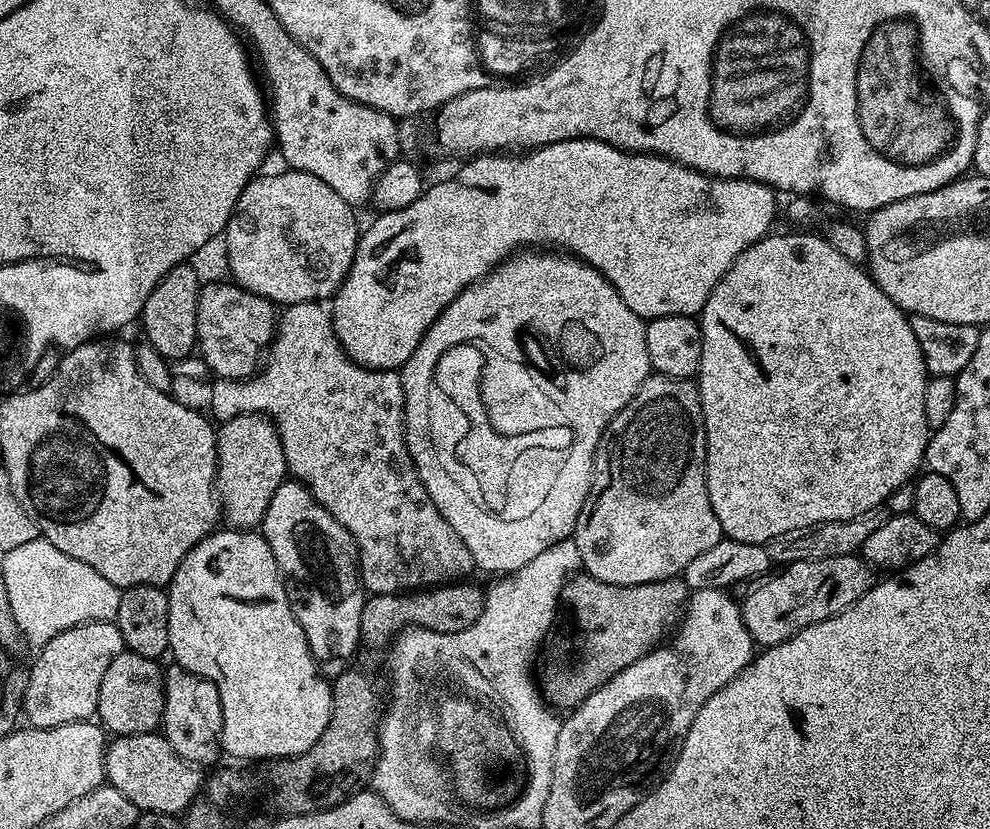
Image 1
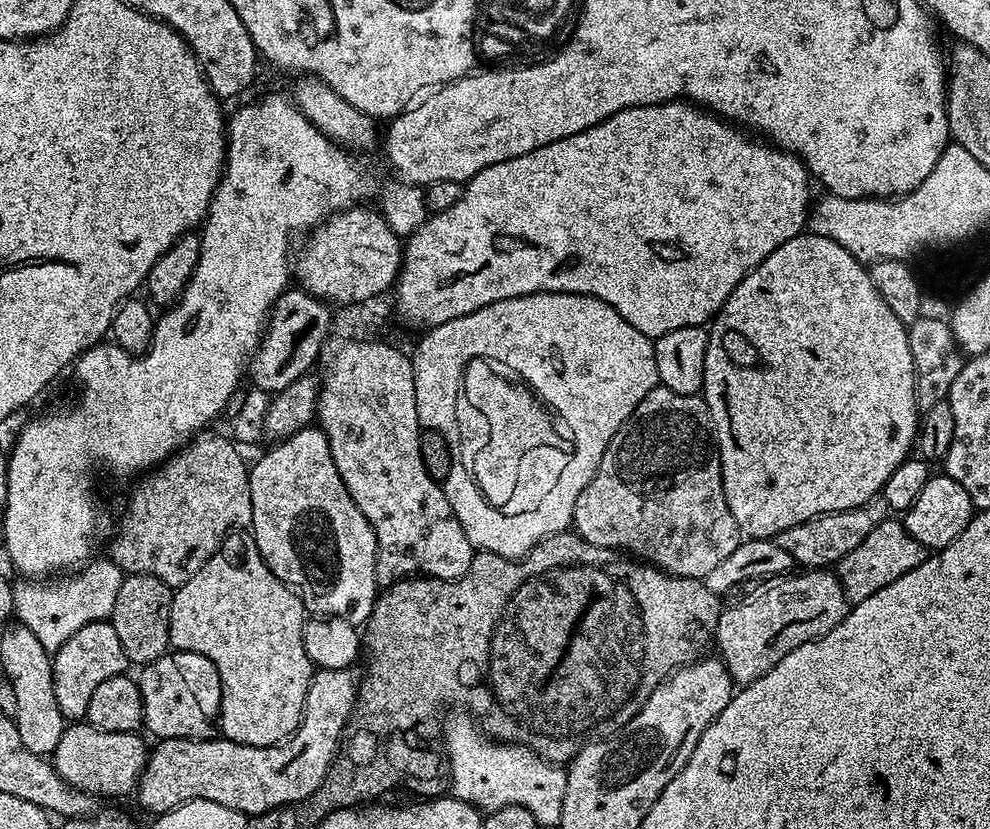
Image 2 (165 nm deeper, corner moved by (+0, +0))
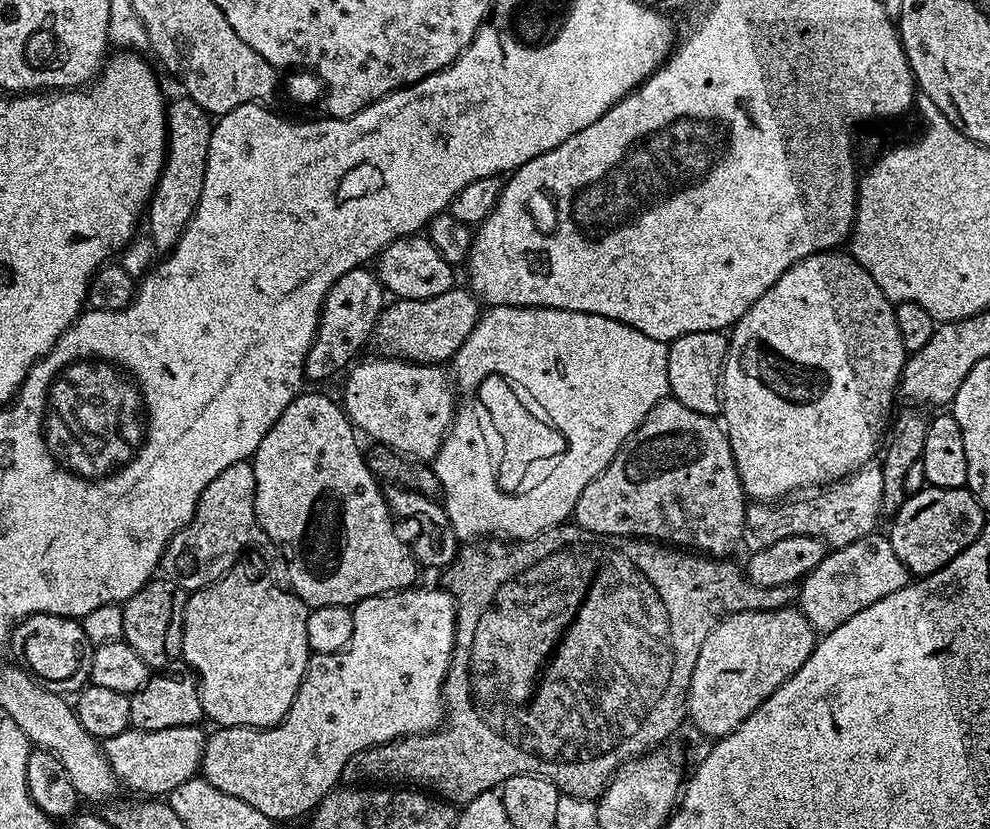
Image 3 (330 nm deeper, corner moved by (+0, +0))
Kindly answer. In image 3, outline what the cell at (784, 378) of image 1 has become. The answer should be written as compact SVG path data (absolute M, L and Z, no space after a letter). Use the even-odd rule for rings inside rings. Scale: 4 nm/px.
M840 250L819 252L813 256L802 258L797 264L790 266L790 270L786 270L782 274L782 278L778 278L778 282L774 282L774 286L770 286L770 290L766 290L766 294L762 294L762 298L758 298L758 302L754 302L754 306L750 306L750 310L746 310L746 314L742 314L742 318L738 318L738 322L732 325L730 329L730 335L728 336L728 353L724 359L724 369L720 375L720 412L722 413L722 427L728 434L730 450L734 454L734 462L736 463L736 469L738 470L740 481L744 487L745 497L751 498L753 501L778 502L783 498L788 498L793 494L799 493L801 490L810 490L815 486L823 486L834 480L840 480L843 476L849 476L854 470L869 463L869 461L875 457L872 456L875 452L877 455L878 449L885 439L886 429L889 427L890 417L894 412L894 407L892 408L892 399L897 399L898 396L898 385L900 383L900 375L904 369L906 353L902 346L902 338L898 335L898 322L896 321L896 310L893 301L888 300L886 294L882 294L878 282L874 282L874 278L870 278L870 274L866 274L866 270L862 270L862 266L857 260L852 259L851 255L845 253L843 256L842 253L843 251Z

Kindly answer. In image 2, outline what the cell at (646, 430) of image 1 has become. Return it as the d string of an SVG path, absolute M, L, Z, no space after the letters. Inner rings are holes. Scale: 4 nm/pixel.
M657 386L638 402L634 414L610 438L610 446L606 446L606 454L602 454L602 462L586 490L578 498L574 506L571 527L575 533L581 536L588 543L594 546L615 550L620 554L627 554L632 558L639 558L647 562L653 568L659 568L661 572L669 572L671 576L685 576L691 580L703 580L714 566L719 566L729 554L734 554L734 550L740 545L742 533L738 522L734 522L734 514L730 514L730 506L726 506L726 494L722 490L722 470L720 469L720 453L718 445L714 439L712 430L712 418L708 415L708 405L704 403L699 395L687 396L686 394L674 394L674 390L663 386Z

